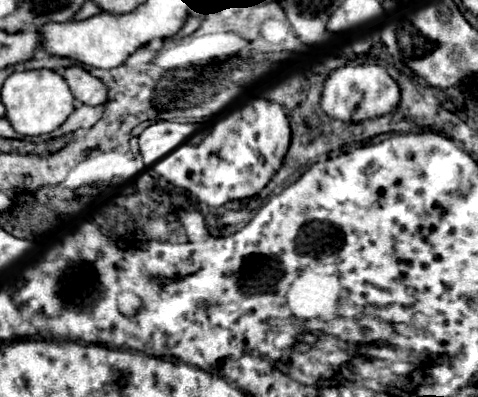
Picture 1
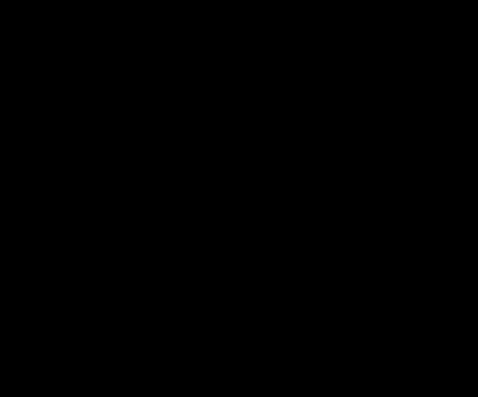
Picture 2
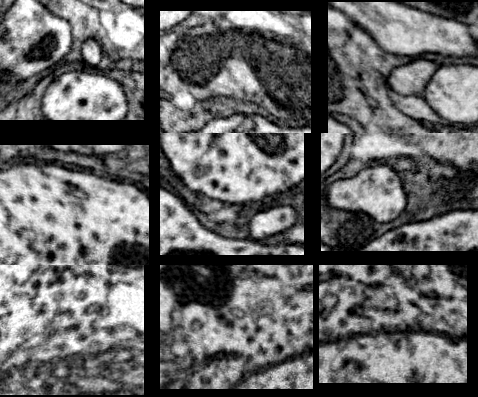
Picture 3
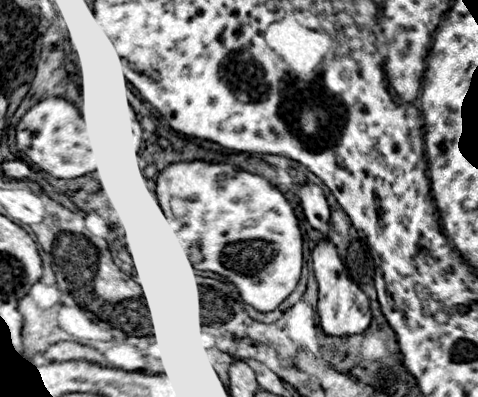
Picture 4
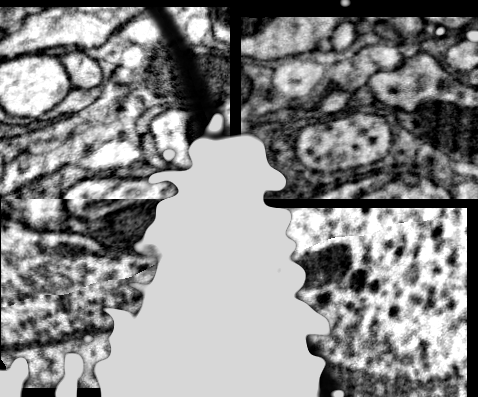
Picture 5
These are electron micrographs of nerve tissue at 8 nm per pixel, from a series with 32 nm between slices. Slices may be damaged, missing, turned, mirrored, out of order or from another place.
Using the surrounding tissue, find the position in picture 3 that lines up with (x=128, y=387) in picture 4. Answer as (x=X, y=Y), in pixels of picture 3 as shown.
(x=367, y=10)

